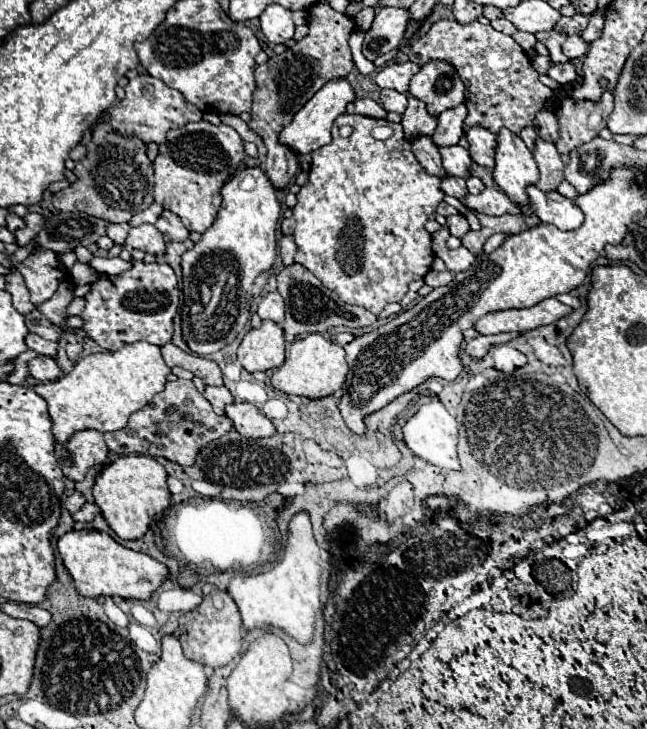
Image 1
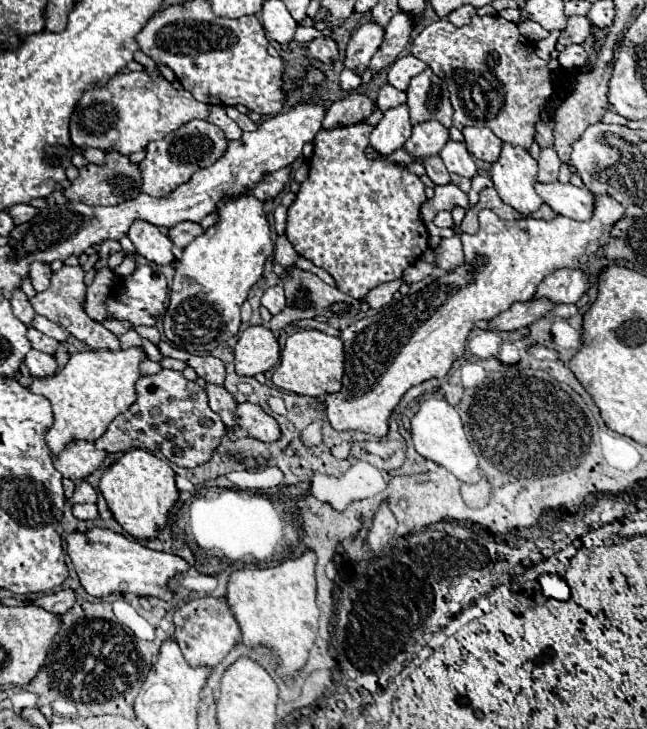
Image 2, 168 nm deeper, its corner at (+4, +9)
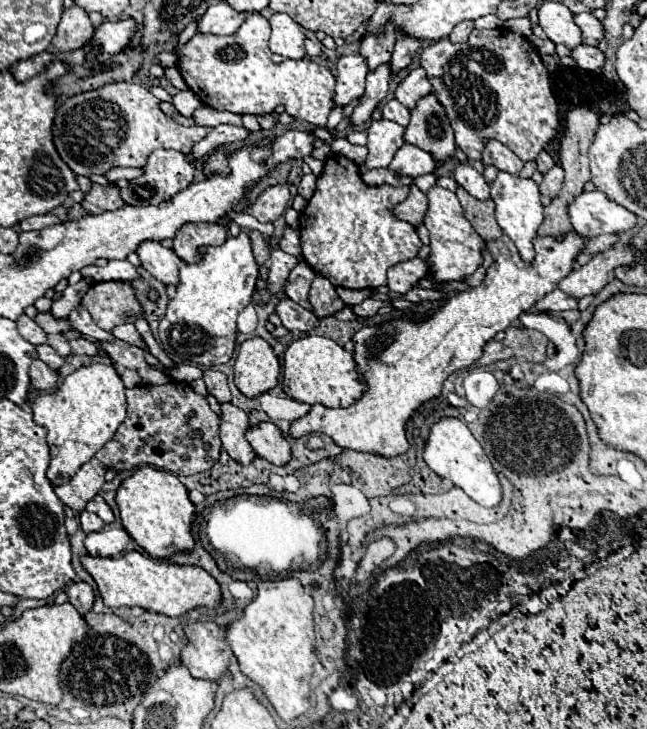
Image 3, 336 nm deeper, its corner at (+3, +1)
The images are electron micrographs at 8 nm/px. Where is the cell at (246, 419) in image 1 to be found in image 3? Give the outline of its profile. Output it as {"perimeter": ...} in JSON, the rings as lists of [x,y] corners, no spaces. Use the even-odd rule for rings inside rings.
{"perimeter":[[[260,422],[246,430],[246,440],[250,442],[256,456],[266,458],[276,466],[284,466],[290,460],[290,444],[282,436],[282,430],[272,422]]]}

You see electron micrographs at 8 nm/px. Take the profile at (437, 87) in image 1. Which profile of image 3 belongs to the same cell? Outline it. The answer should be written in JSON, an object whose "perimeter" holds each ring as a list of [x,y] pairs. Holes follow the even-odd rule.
{"perimeter":[[[426,94],[412,108],[412,118],[404,132],[404,140],[430,152],[434,160],[448,160],[454,156],[454,130],[436,94]]]}

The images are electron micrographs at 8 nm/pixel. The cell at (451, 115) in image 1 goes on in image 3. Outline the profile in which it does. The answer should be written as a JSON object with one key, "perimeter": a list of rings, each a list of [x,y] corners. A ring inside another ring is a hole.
{"perimeter":[[[404,144],[396,152],[396,156],[394,156],[392,164],[388,166],[388,170],[398,174],[398,176],[418,178],[422,174],[432,172],[434,166],[436,166],[436,162],[428,152],[422,152],[422,148],[414,148],[414,144]]]}

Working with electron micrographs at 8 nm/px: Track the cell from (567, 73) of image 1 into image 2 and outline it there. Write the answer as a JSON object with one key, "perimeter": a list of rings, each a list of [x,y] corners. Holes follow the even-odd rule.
{"perimeter":[[[571,44],[563,52],[559,52],[559,62],[563,68],[579,68],[587,62],[587,58],[587,50],[579,44]]]}

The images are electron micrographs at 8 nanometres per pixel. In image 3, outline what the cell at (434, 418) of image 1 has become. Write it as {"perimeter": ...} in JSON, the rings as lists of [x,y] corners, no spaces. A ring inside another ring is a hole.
{"perimeter":[[[440,418],[432,424],[426,446],[424,446],[424,462],[440,476],[450,480],[454,486],[462,488],[472,500],[482,506],[496,506],[500,502],[500,484],[498,476],[492,470],[490,460],[480,448],[478,440],[472,436],[468,426],[460,418]]]}

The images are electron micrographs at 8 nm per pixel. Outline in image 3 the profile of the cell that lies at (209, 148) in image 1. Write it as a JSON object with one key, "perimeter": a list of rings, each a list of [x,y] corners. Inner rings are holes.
{"perimeter":[[[154,150],[144,166],[144,174],[130,180],[130,188],[122,190],[122,198],[126,204],[160,204],[186,186],[192,184],[196,172],[196,160],[190,160],[188,154],[174,152],[174,150]]]}

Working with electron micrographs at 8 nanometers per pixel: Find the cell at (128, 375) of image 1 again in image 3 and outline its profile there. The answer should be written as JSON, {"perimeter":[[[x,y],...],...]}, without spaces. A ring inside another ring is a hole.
{"perimeter":[[[90,364],[82,366],[64,378],[54,392],[40,394],[34,404],[34,420],[48,428],[50,468],[46,476],[52,484],[66,484],[76,470],[88,462],[118,430],[126,418],[126,386],[114,366]]]}

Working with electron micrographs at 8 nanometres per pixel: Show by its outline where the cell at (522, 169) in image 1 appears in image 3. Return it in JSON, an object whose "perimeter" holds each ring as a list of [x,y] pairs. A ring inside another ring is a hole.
{"perimeter":[[[498,172],[496,180],[490,184],[490,194],[496,204],[496,220],[498,226],[504,230],[504,234],[510,236],[510,240],[516,244],[520,256],[526,262],[532,262],[534,258],[534,246],[532,240],[536,236],[536,230],[540,228],[544,216],[542,216],[542,204],[540,204],[540,192],[538,184],[532,178],[520,178],[510,172]]]}

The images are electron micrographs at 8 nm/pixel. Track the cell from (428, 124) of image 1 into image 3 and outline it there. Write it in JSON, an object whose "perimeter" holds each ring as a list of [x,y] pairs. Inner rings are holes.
{"perimeter":[[[374,120],[368,128],[368,150],[370,156],[364,162],[364,168],[388,168],[394,152],[404,144],[404,126],[392,120]]]}

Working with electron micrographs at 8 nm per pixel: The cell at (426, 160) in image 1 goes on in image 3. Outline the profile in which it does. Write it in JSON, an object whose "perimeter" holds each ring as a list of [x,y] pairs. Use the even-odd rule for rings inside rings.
{"perimeter":[[[432,186],[426,196],[428,196],[428,212],[424,218],[424,226],[430,232],[430,272],[428,276],[436,284],[450,282],[450,280],[462,280],[482,264],[480,250],[484,248],[484,240],[474,232],[470,222],[464,218],[462,206],[454,192],[440,188],[440,186]]]}

